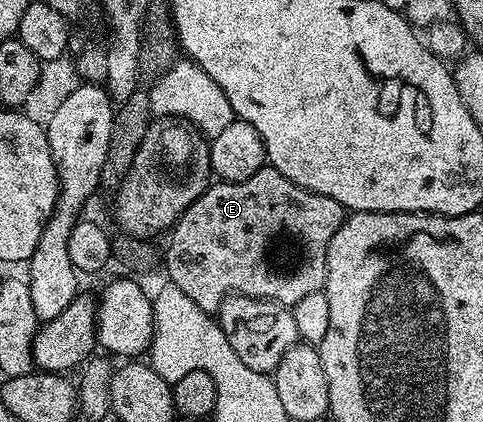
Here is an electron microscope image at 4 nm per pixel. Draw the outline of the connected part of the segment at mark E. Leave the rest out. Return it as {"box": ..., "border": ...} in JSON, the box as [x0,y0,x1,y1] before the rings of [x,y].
{"box":[167,166,346,314],"border":[[[271,166],[260,168],[258,174],[237,184],[213,183],[170,229],[167,279],[178,286],[190,302],[198,302],[200,309],[209,314],[219,309],[225,296],[233,294],[256,296],[285,306],[297,304],[308,294],[323,289],[330,238],[338,234],[345,219],[346,209],[334,202],[334,198],[320,196],[290,182],[290,178]]]}

